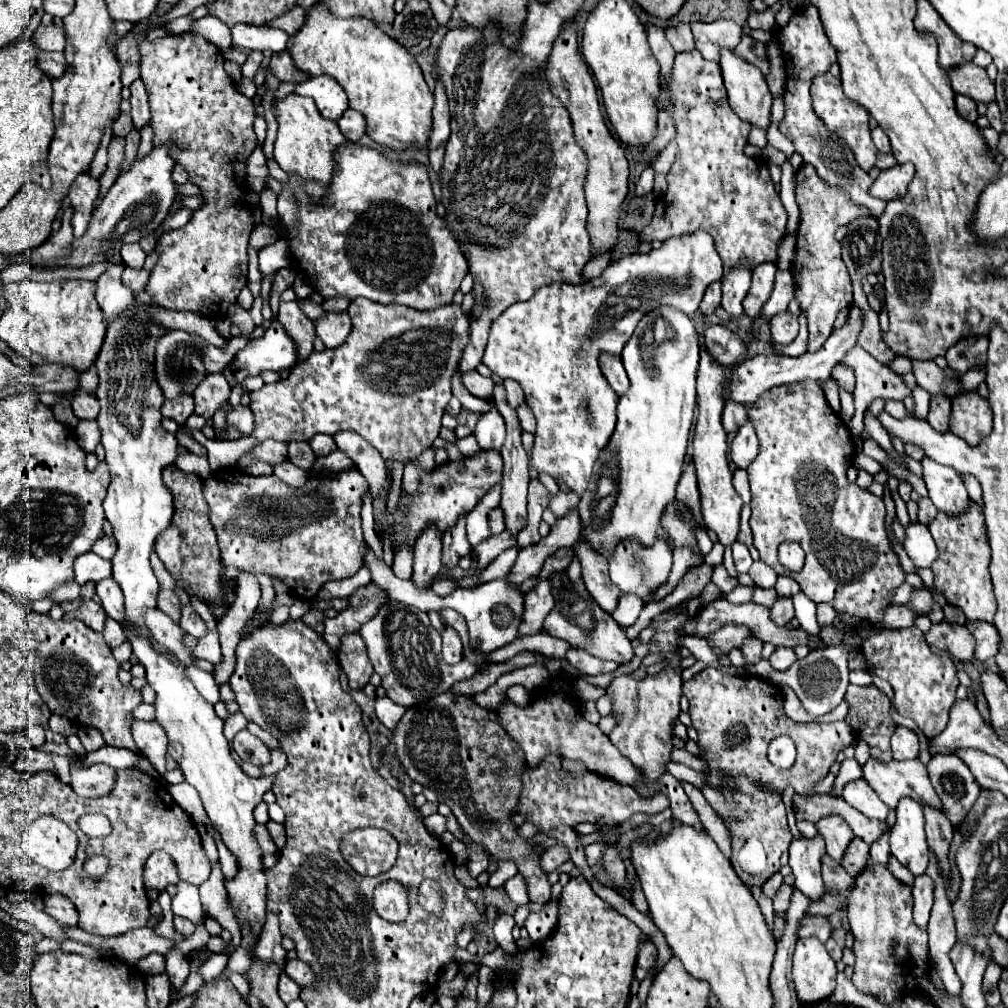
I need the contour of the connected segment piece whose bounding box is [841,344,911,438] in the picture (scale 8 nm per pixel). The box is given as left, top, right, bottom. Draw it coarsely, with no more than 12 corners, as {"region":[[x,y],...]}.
{"region":[[859,344],[841,364],[857,378],[853,438],[875,398],[903,400],[911,390],[899,374],[871,358]]}

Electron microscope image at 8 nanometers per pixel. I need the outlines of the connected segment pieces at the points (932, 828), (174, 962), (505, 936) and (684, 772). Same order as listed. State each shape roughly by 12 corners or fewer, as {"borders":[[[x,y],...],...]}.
{"borders":[[[923,806],[929,848],[949,878],[949,842],[953,826],[943,810]],[[169,950],[165,954],[167,974],[175,990],[189,976],[189,960]],[[497,916],[493,926],[496,943],[507,953],[517,950],[512,935],[513,916]],[[669,761],[666,768],[677,780],[703,788],[707,783],[703,774]]]}

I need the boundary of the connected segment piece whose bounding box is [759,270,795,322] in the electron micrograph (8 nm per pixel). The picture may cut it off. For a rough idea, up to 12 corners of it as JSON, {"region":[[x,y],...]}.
{"region":[[779,270],[771,298],[759,318],[769,322],[787,312],[795,280],[789,270]]}

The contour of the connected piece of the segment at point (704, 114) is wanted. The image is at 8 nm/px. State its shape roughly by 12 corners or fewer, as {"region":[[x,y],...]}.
{"region":[[679,52],[657,108],[679,148],[669,226],[725,268],[775,262],[787,212],[743,152],[719,64]]}

